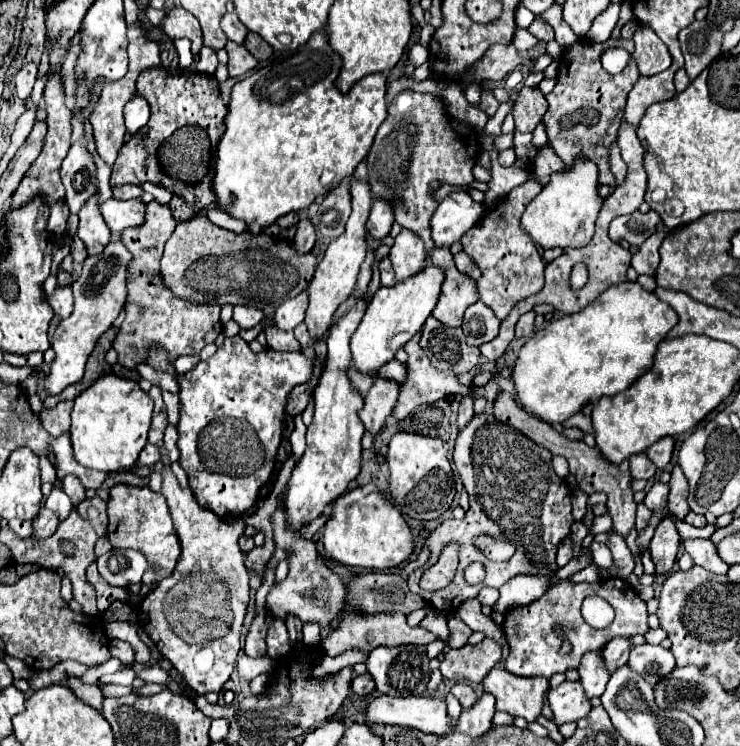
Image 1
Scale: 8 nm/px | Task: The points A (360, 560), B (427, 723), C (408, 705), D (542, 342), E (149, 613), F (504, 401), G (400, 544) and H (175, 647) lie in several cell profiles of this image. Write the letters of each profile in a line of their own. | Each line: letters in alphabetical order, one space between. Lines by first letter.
A G
B C
D
E H
F

